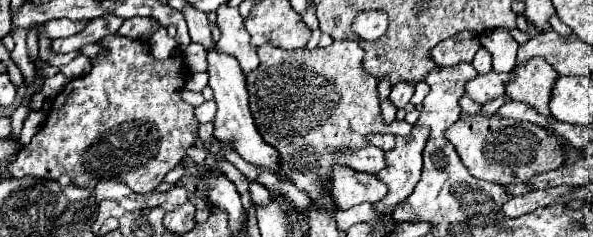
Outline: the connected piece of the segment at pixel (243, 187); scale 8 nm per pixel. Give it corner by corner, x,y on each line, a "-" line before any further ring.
219,160
218,166
225,172
226,177
235,184
235,188
239,190
239,194
241,194
241,202
243,202
243,210
245,210
245,214
249,214
253,202
251,202
251,194
249,194
247,178
226,160

